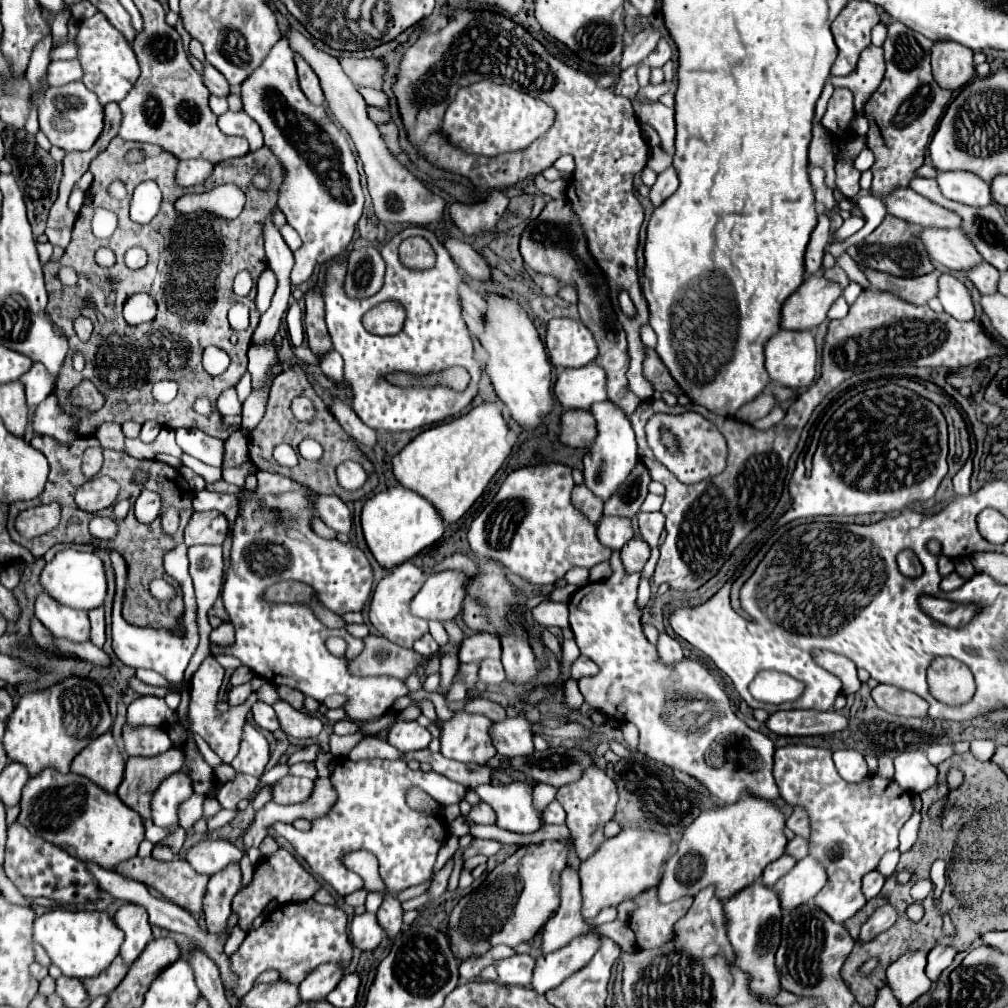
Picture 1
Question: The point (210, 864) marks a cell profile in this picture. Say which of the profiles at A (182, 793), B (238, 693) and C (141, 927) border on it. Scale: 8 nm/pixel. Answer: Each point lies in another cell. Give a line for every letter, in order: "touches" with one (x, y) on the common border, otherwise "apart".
A: apart
B: apart
C: apart

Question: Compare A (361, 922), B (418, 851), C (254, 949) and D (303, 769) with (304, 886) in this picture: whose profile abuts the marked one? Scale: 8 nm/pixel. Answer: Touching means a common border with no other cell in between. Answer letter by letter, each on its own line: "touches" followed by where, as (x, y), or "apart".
A: apart
B: touches (315, 876)
C: touches (294, 902)
D: apart

